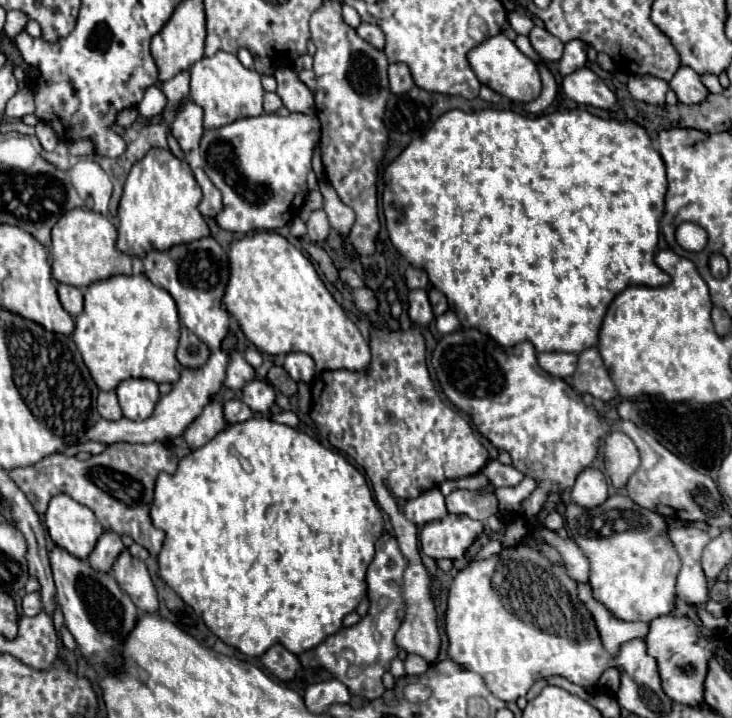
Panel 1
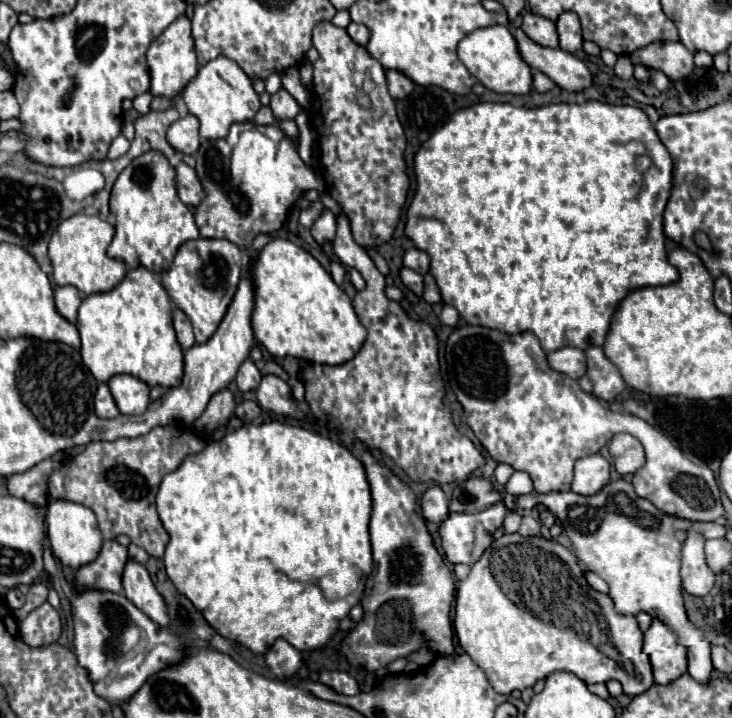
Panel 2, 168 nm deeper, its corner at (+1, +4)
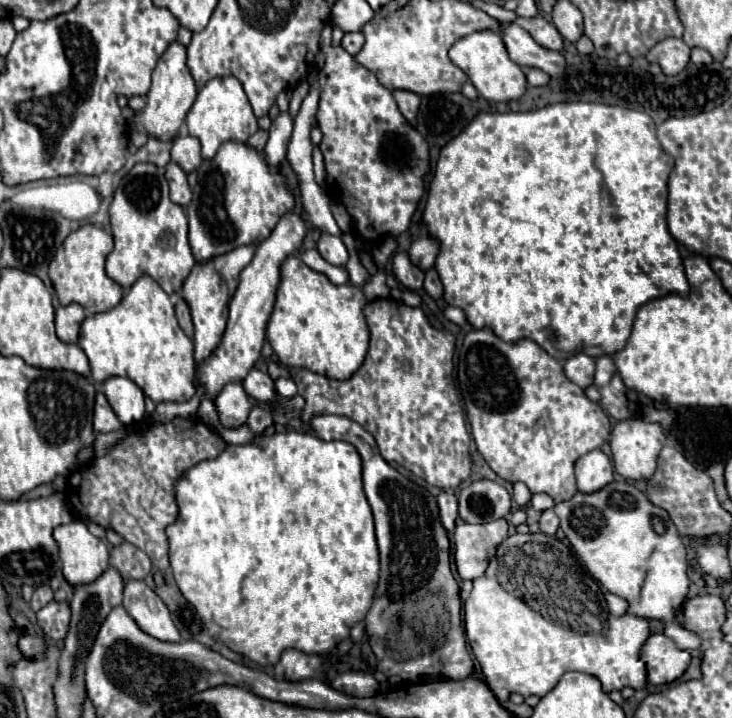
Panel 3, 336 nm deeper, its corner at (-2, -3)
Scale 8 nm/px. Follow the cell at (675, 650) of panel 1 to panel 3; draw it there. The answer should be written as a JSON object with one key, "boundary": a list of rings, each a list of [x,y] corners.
{"boundary":[[[651,635],[641,649],[641,659],[647,665],[647,681],[653,685],[671,683],[685,673],[691,655],[677,649],[677,645],[665,635]]]}

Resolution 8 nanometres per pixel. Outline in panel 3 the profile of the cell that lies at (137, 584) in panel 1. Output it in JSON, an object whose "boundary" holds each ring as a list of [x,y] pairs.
{"boundary":[[[145,581],[125,583],[123,607],[147,635],[169,643],[181,641],[181,635],[171,621],[169,609],[159,599],[159,595],[147,587]]]}

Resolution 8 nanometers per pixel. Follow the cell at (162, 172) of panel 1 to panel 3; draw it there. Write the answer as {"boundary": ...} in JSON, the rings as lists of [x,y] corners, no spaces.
{"boundary":[[[151,163],[135,165],[119,183],[109,207],[115,249],[107,257],[107,275],[127,291],[141,275],[153,277],[167,295],[179,293],[183,281],[195,265],[187,239],[187,217],[169,199],[169,185],[163,169]]]}

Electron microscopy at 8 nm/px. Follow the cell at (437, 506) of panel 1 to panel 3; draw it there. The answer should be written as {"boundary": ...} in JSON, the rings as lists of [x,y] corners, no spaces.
{"boundary":[[[441,491],[437,495],[437,503],[439,503],[439,513],[441,513],[443,527],[449,533],[453,533],[455,521],[457,521],[457,497],[451,491]]]}

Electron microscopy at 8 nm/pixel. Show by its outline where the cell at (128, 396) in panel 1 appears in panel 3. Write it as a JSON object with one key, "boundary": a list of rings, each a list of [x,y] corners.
{"boundary":[[[109,377],[103,381],[103,393],[121,423],[131,425],[145,417],[145,395],[127,377]]]}

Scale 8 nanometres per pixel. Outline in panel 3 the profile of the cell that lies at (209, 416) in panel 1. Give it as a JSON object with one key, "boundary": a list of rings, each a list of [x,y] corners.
{"boundary":[[[231,381],[217,397],[219,419],[225,427],[241,427],[251,411],[251,397],[247,395],[243,381]]]}

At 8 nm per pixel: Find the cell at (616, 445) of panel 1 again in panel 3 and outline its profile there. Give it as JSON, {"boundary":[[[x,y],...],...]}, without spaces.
{"boundary":[[[625,419],[619,421],[613,431],[611,431],[611,453],[613,453],[613,463],[615,463],[615,471],[619,475],[623,475],[625,479],[651,479],[651,475],[655,473],[655,465],[657,465],[657,457],[659,451],[665,445],[665,433],[661,429],[659,423],[647,423],[643,419]]]}

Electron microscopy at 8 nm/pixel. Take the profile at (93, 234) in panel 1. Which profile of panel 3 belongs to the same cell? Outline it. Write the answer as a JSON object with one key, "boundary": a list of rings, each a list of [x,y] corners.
{"boundary":[[[83,225],[65,239],[49,265],[49,279],[61,305],[79,303],[89,315],[95,315],[97,311],[113,309],[121,301],[123,289],[105,273],[105,259],[111,251],[113,237],[97,225]]]}

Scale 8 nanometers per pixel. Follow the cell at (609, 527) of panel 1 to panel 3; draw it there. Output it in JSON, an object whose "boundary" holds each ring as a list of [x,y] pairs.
{"boundary":[[[611,481],[595,493],[575,493],[569,501],[555,505],[555,513],[561,519],[561,529],[573,545],[577,557],[589,569],[589,573],[601,583],[601,587],[613,595],[623,597],[629,603],[629,613],[645,619],[673,621],[677,607],[687,599],[687,549],[669,513],[653,505],[643,491],[631,483]]]}

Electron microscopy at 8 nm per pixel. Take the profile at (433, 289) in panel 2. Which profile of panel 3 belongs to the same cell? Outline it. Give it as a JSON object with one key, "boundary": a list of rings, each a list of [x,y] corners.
{"boundary":[[[431,267],[431,269],[425,271],[423,289],[425,289],[433,299],[439,299],[439,297],[443,295],[443,285],[441,285],[441,281],[439,281],[439,275],[437,275],[435,267]]]}

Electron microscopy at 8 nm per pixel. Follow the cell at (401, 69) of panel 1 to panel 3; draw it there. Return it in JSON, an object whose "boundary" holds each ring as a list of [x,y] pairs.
{"boundary":[[[393,91],[393,97],[395,97],[397,107],[403,113],[403,117],[411,125],[415,125],[417,111],[419,111],[419,95],[417,93],[411,93],[411,91]]]}

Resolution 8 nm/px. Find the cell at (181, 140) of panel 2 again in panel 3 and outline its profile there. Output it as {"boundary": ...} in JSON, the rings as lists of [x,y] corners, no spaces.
{"boundary":[[[191,135],[175,137],[173,147],[171,147],[171,161],[175,161],[185,173],[195,171],[203,163],[201,143]]]}

